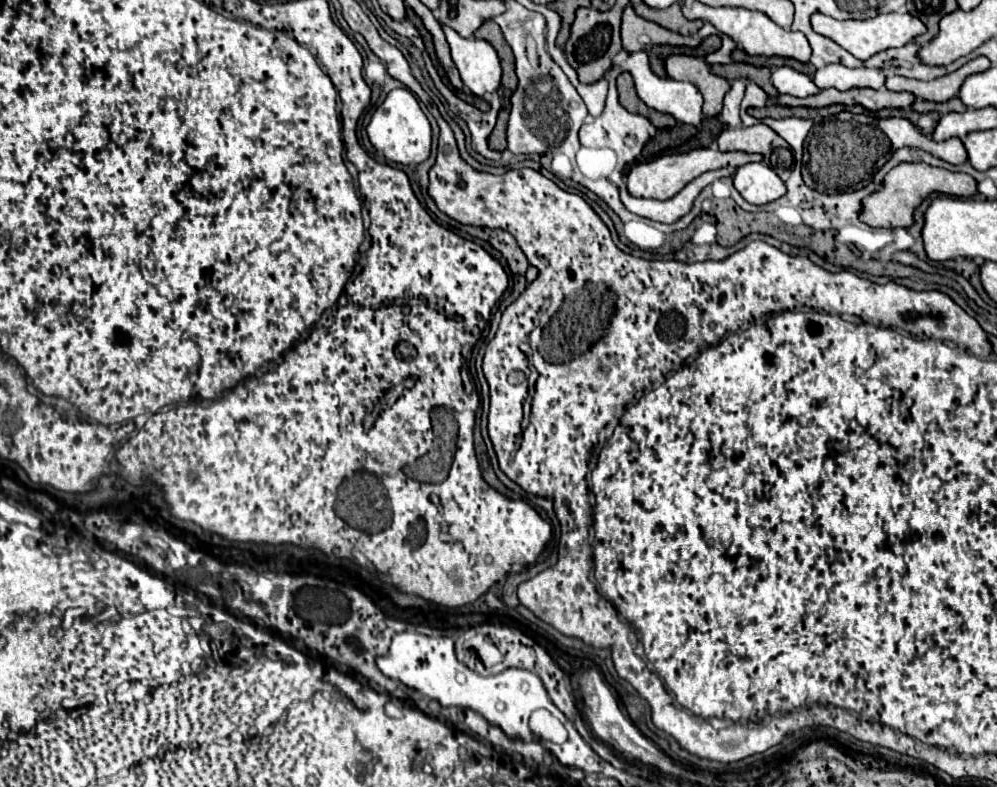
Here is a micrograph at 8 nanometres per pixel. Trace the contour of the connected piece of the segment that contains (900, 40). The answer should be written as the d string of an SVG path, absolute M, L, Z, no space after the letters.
M815 12L811 16L811 26L817 34L831 38L833 42L837 42L841 48L845 48L849 54L853 54L859 60L869 60L871 56L889 48L901 48L927 30L925 24L919 18L911 16L909 12L891 12L891 14L881 14L869 20L843 20L843 22L831 16L825 16L821 12Z

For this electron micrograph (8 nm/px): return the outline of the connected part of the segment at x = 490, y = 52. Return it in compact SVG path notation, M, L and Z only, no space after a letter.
M443 26L443 32L451 48L451 58L469 90L477 96L495 92L501 84L501 64L495 48L481 38L463 38L449 26Z

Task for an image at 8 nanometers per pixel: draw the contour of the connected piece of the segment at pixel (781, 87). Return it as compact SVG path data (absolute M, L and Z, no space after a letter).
M789 66L775 68L773 76L771 76L771 82L779 90L779 94L789 94L789 96L805 98L805 96L813 96L813 94L819 92L815 82L807 74L797 72L797 70L789 68Z

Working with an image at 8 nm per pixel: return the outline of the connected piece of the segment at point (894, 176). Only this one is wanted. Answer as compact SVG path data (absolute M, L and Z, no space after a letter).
M901 162L887 172L887 176L883 178L883 188L875 190L861 202L859 220L873 228L897 228L897 226L907 228L913 224L913 210L931 192L969 198L969 196L977 194L977 182L969 174L949 172L945 168L935 168L925 162Z

